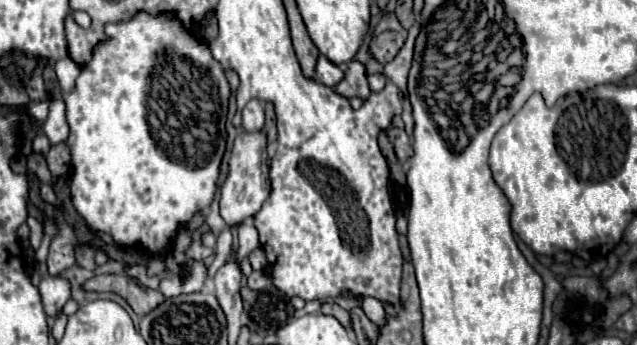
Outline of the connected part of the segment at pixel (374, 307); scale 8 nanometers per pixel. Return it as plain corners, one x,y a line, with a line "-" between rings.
362,297
360,299
360,305
362,305
362,309
366,311
366,315
368,315
368,319
370,321
374,321
376,325
384,325
384,307
382,307
382,303
378,301
378,299
370,299
370,297

